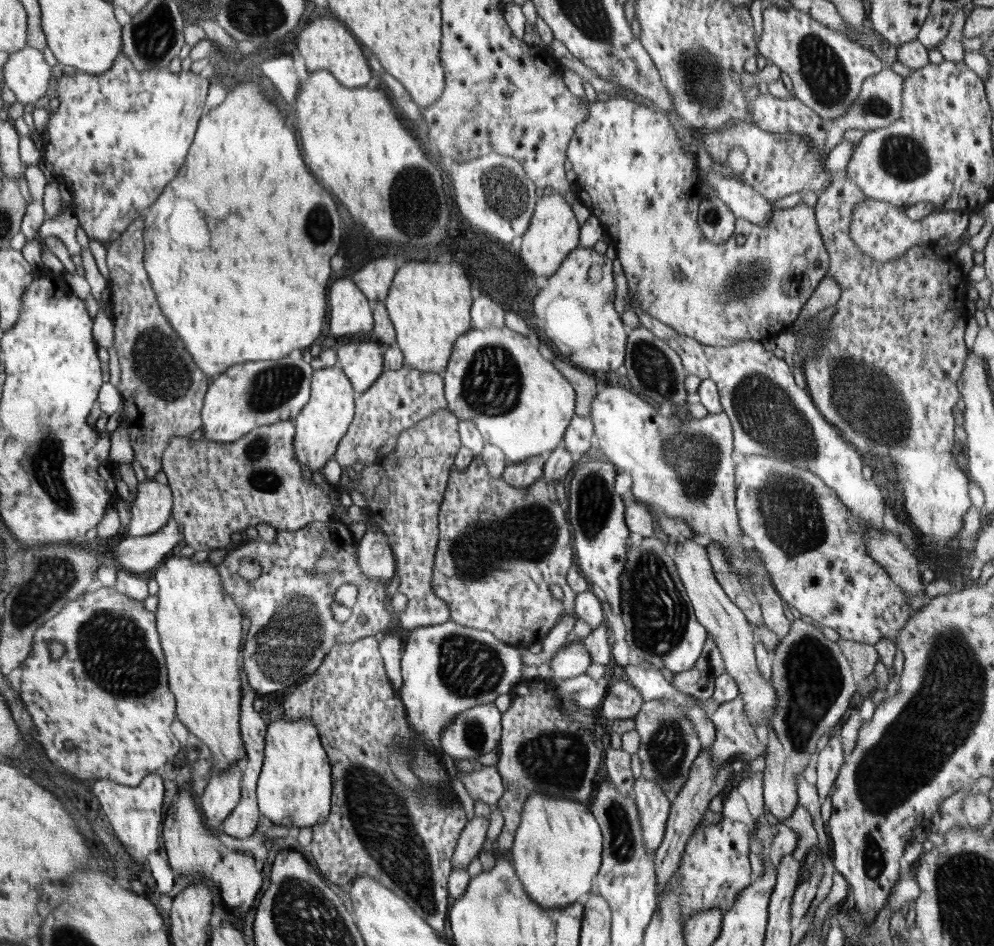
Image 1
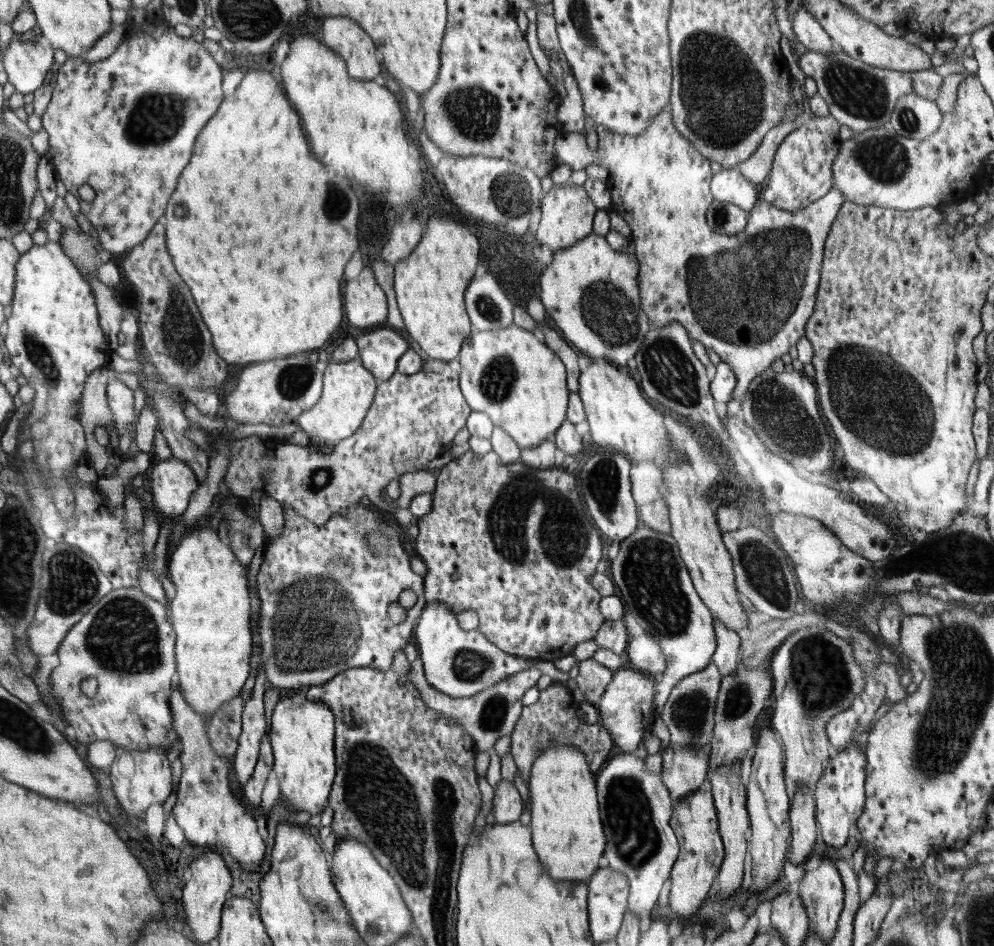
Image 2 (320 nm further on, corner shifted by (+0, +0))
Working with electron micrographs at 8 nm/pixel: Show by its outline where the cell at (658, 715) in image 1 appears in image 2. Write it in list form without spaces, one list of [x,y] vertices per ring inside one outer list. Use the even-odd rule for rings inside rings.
[[[710,661],[704,670],[685,676],[674,686],[662,710],[656,712],[668,727],[670,745],[687,744],[701,747],[710,744],[715,727],[715,704],[722,677],[718,667]]]

